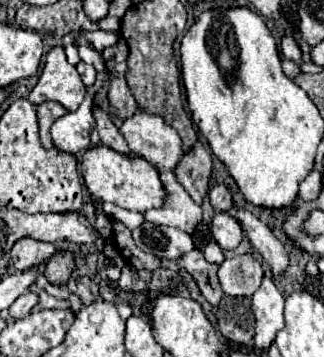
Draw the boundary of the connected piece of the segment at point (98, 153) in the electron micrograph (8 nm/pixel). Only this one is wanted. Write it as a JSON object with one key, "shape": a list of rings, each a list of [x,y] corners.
{"shape":[[[106,145],[90,147],[80,157],[80,171],[86,181],[86,187],[92,191],[92,195],[100,201],[110,201],[118,207],[146,213],[148,209],[162,207],[166,201],[166,189],[160,181],[160,173],[144,159],[130,159],[124,155],[118,155]]]}

